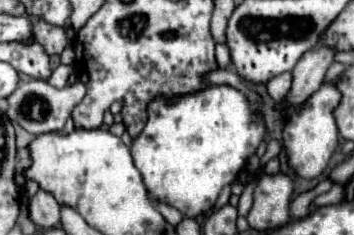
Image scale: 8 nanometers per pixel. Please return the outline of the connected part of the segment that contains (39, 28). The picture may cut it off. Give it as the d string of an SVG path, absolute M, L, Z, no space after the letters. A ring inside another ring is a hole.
M34 17L32 27L34 27L34 37L38 39L38 43L42 43L42 45L46 47L46 51L48 51L50 55L62 53L64 47L70 45L70 39L66 37L64 27L50 25L50 23L46 23L46 21L40 19L40 17Z

